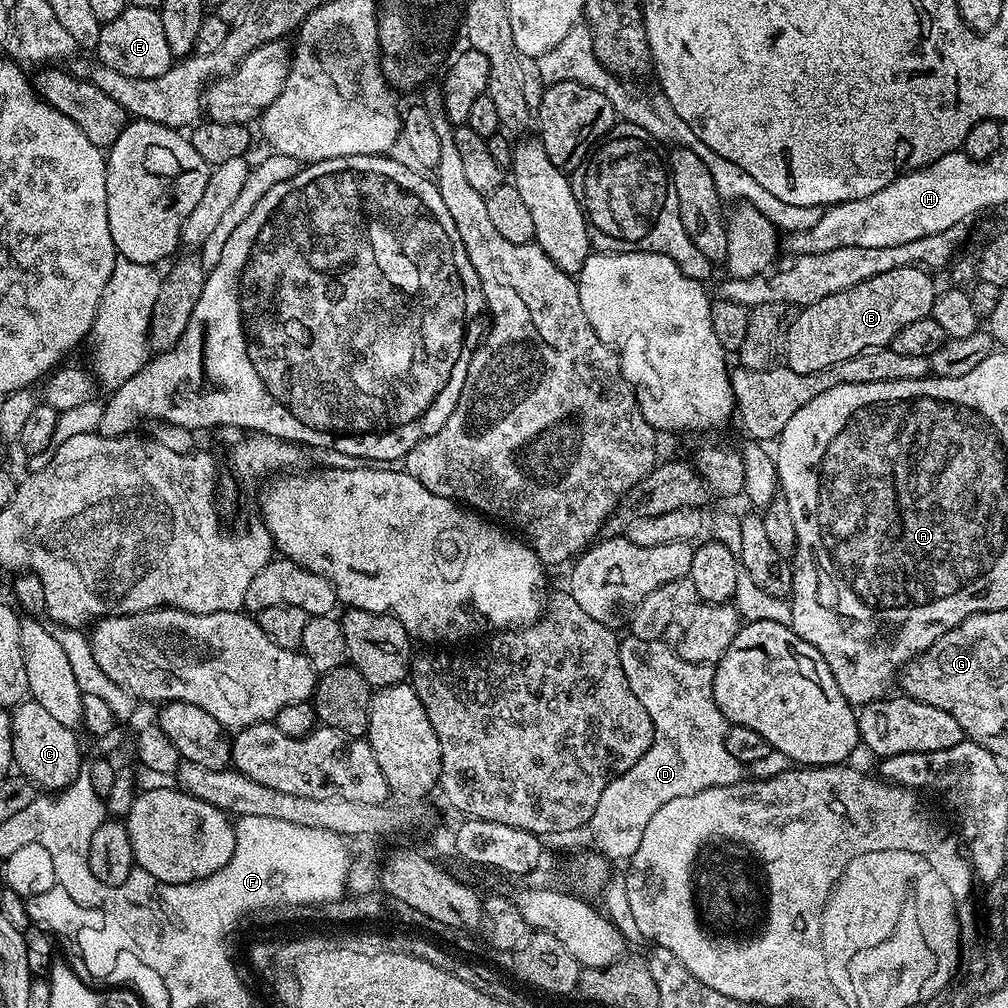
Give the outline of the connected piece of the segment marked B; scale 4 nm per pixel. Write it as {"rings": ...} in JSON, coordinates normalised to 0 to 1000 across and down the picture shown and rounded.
{"rings":[[[912,264],[879,268],[879,272],[843,284],[843,288],[797,303],[784,323],[781,365],[792,371],[808,371],[831,359],[839,359],[839,355],[847,355],[847,351],[860,345],[884,342],[887,331],[891,331],[895,323],[924,313],[931,283],[921,274],[924,273]]]}

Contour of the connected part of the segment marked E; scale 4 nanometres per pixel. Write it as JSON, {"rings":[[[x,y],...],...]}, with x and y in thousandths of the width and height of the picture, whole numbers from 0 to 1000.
{"rings":[[[141,6],[125,7],[117,18],[100,23],[93,56],[98,63],[109,65],[109,69],[125,73],[125,77],[157,77],[157,73],[165,73],[173,63],[169,45],[165,43],[165,34],[161,31],[158,11]]]}

